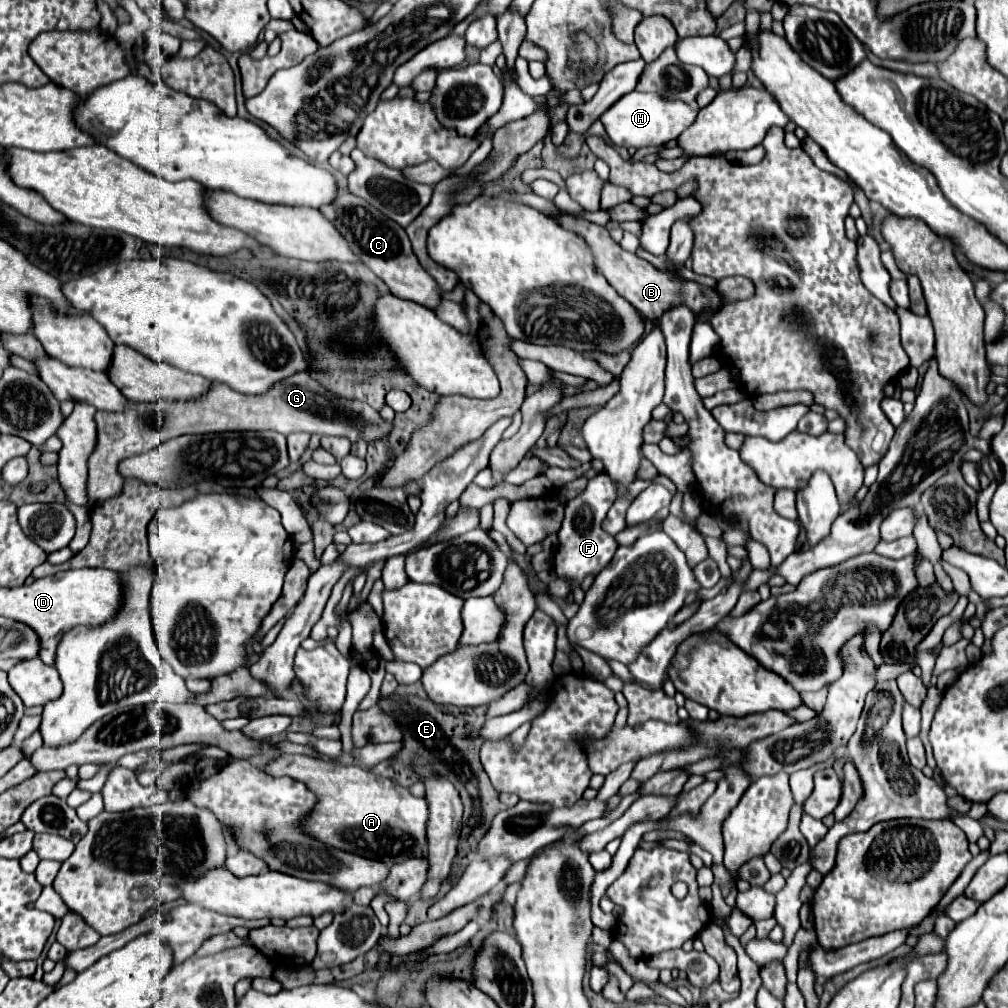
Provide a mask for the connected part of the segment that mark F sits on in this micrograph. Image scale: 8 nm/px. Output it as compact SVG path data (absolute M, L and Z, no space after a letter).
M600 473L594 479L590 479L586 489L580 495L576 495L572 501L568 501L566 517L564 517L562 529L558 533L560 545L554 551L554 569L564 579L576 577L582 581L588 573L594 573L594 571L600 573L614 557L618 543L612 535L604 533L600 527L600 523L604 521L604 517L614 501L616 501L616 485L612 485L612 479L606 473Z

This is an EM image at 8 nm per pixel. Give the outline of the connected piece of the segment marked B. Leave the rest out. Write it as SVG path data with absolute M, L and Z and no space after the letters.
M550 215L556 223L560 223L560 227L566 227L570 229L572 233L576 233L578 237L582 237L586 241L586 245L590 247L592 255L594 255L594 265L596 269L606 277L606 281L630 303L634 305L646 319L660 319L662 313L666 309L670 309L672 305L678 305L678 303L686 303L694 313L702 311L702 309L708 309L708 307L718 307L720 305L720 297L716 295L716 291L712 291L710 287L702 287L698 283L690 283L690 281L684 281L684 279L678 279L678 277L672 277L660 269L656 269L654 265L650 265L648 261L640 259L638 255L634 253L628 253L624 251L608 233L606 227L602 225L596 225L596 223L590 223L586 221L584 217L578 217L578 215Z

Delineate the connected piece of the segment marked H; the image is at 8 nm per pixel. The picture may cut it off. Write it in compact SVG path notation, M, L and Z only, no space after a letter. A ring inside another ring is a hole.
M632 91L616 101L616 113L606 111L600 121L606 129L606 135L616 147L660 147L662 143L676 139L692 121L696 119L696 109L684 101L668 101L654 93Z

